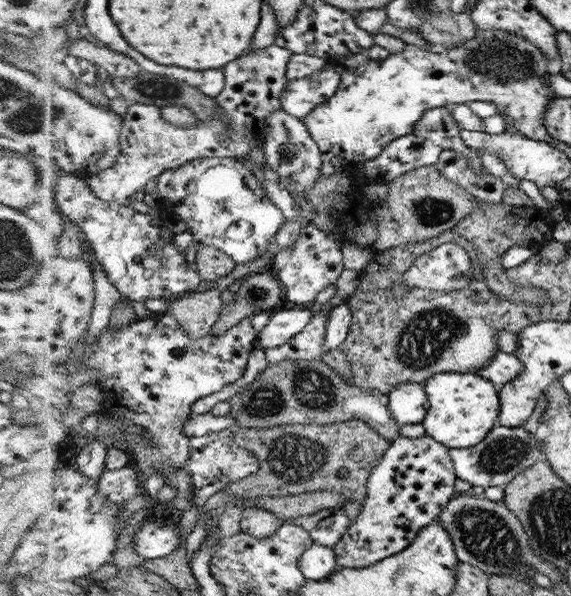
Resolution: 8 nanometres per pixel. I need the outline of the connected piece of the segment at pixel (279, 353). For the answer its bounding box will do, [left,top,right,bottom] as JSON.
[267,306,331,362]

